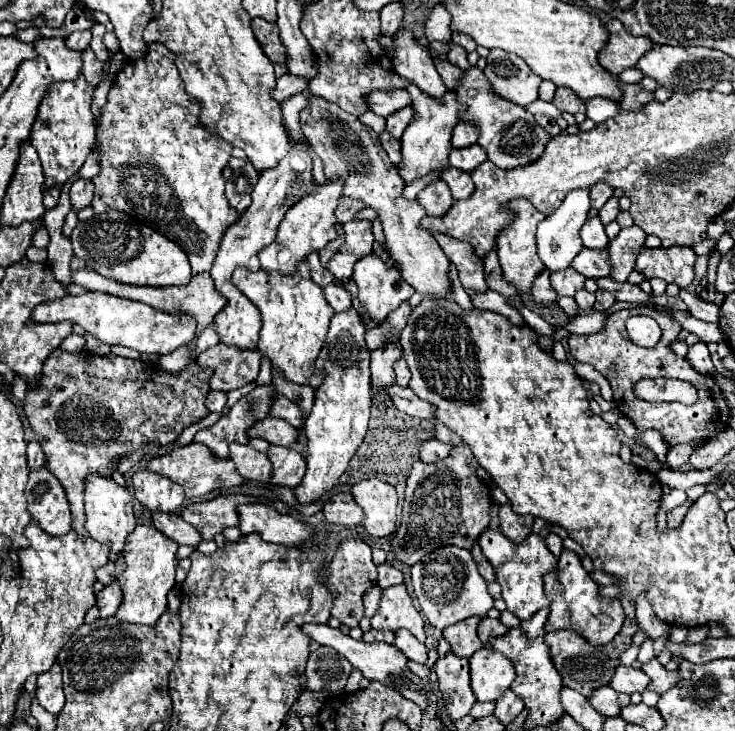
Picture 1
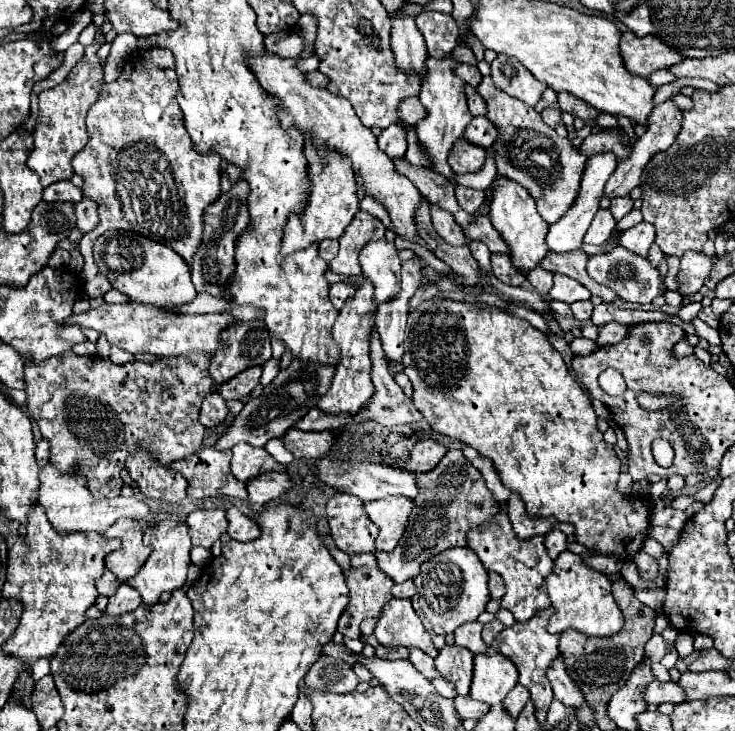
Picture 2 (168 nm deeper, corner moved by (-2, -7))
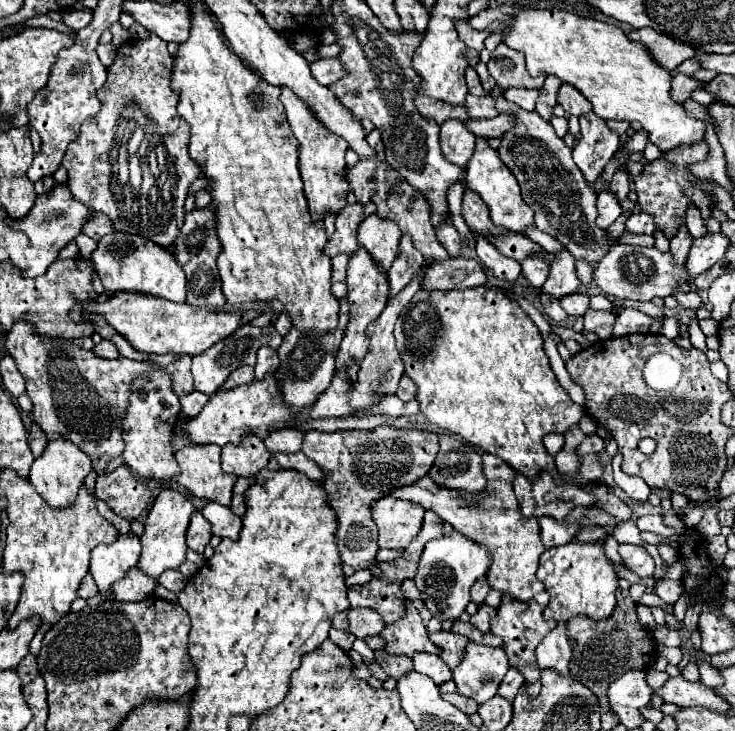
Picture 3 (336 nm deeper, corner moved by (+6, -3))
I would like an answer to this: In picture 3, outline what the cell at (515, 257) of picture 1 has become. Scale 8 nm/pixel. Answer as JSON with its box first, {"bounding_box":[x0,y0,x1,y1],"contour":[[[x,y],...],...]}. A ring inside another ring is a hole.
{"bounding_box":[465,138,535,234],"contour":[[[477,138],[475,154],[469,160],[465,170],[467,170],[465,186],[469,190],[477,192],[481,196],[481,200],[489,206],[491,220],[493,220],[495,226],[501,226],[501,228],[507,228],[507,230],[515,230],[519,234],[523,234],[529,226],[535,226],[533,210],[521,198],[521,190],[519,190],[519,184],[517,184],[515,176],[509,172],[509,168],[505,168],[505,164],[501,164],[501,160],[497,156],[497,150],[489,148],[485,138]]]}

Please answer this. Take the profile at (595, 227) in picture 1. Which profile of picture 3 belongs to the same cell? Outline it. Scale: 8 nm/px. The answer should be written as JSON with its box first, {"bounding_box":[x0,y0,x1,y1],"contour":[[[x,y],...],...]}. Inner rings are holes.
{"bounding_box":[595,190,621,230],"contour":[[[609,190],[597,192],[597,212],[599,212],[599,216],[597,216],[595,224],[603,230],[607,230],[621,216],[621,206]]]}

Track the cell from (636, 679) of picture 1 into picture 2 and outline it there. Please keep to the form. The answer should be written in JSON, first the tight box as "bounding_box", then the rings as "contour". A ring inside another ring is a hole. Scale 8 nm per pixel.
{"bounding_box":[645,680,685,704],"contour":[[[653,680],[647,690],[645,690],[645,700],[649,704],[663,704],[663,702],[673,702],[673,704],[681,704],[685,702],[685,690],[677,684],[677,682],[659,682]]]}

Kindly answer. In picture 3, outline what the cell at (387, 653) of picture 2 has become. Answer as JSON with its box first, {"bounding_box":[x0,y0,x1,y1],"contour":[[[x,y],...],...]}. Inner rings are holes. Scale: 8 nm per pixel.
{"bounding_box":[375,650,413,680],"contour":[[[375,650],[375,660],[395,680],[397,680],[397,676],[401,676],[401,672],[413,670],[413,662],[409,656],[397,656],[397,654],[389,654],[385,650]]]}

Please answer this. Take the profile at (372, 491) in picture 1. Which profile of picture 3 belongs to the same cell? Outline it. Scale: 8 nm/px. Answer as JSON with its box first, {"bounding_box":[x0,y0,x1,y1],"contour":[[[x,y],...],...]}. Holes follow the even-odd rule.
{"bounding_box":[371,496,425,548],"contour":[[[391,496],[375,500],[371,512],[379,530],[379,548],[407,548],[413,536],[419,534],[425,514],[421,504]]]}

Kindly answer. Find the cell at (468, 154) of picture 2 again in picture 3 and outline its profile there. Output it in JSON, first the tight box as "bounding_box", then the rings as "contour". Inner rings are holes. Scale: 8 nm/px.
{"bounding_box":[441,120,475,168],"contour":[[[447,120],[441,126],[441,152],[445,160],[465,168],[475,150],[475,136],[459,120]]]}

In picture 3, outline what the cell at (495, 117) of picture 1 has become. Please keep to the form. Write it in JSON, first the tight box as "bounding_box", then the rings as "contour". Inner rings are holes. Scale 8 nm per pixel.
{"bounding_box":[475,62,609,266],"contour":[[[483,62],[475,66],[481,84],[495,100],[495,108],[499,114],[511,114],[515,118],[515,126],[501,136],[501,146],[497,148],[501,162],[513,172],[517,178],[523,200],[535,210],[535,220],[537,228],[541,232],[547,232],[555,236],[575,258],[585,258],[591,266],[605,256],[609,242],[605,238],[605,230],[597,228],[593,220],[597,218],[597,208],[595,208],[595,190],[585,184],[585,178],[581,176],[581,170],[577,170],[573,158],[571,158],[571,148],[555,134],[553,126],[537,112],[527,112],[519,108],[517,104],[505,100],[503,96],[493,96],[495,80],[489,76],[487,68]]]}

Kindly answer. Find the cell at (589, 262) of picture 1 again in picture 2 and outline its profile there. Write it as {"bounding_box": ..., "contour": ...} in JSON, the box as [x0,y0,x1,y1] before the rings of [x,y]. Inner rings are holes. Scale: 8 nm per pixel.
{"bounding_box":[587,246,667,304],"contour":[[[621,246],[613,248],[611,252],[589,256],[587,272],[595,282],[611,288],[625,302],[649,304],[653,298],[663,296],[667,292],[667,288],[663,286],[663,278],[659,274],[659,270],[655,266],[651,266],[651,262],[647,258],[633,256],[633,252],[629,252],[629,250],[621,248]]]}

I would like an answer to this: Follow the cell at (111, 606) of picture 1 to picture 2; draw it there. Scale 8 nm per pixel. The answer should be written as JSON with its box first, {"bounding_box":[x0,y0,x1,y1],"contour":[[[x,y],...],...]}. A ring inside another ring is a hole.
{"bounding_box":[107,584,141,614],"contour":[[[121,584],[117,592],[109,598],[107,614],[125,614],[133,612],[139,606],[141,606],[141,596],[137,596],[137,590],[131,588],[129,584]]]}

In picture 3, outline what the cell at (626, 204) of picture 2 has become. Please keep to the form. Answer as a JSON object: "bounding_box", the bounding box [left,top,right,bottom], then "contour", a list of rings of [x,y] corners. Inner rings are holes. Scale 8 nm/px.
{"bounding_box":[609,170,629,202],"contour":[[[617,170],[617,172],[615,172],[615,176],[613,176],[611,184],[609,184],[609,190],[617,196],[617,200],[619,200],[619,202],[623,202],[623,200],[627,198],[629,182],[627,182],[627,176],[625,176],[621,170]]]}

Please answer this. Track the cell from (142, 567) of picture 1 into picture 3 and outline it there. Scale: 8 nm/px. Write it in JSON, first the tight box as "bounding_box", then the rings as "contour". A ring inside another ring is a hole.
{"bounding_box":[137,490,195,578],"contour":[[[163,490],[151,510],[147,512],[147,520],[145,520],[145,532],[141,536],[143,542],[143,550],[141,550],[141,558],[137,568],[151,576],[151,578],[159,578],[165,570],[177,570],[183,562],[185,562],[185,552],[187,552],[187,544],[185,544],[185,532],[189,526],[189,518],[195,512],[193,502],[175,490]]]}

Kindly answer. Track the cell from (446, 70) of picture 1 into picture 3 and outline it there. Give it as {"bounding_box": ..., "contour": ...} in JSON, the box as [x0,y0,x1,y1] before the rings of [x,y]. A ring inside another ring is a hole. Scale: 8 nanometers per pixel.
{"bounding_box":[465,94,497,118],"contour":[[[467,94],[465,110],[467,110],[469,118],[493,118],[493,116],[497,116],[493,98],[489,98],[489,96],[481,96],[481,98],[477,98],[477,96]]]}

